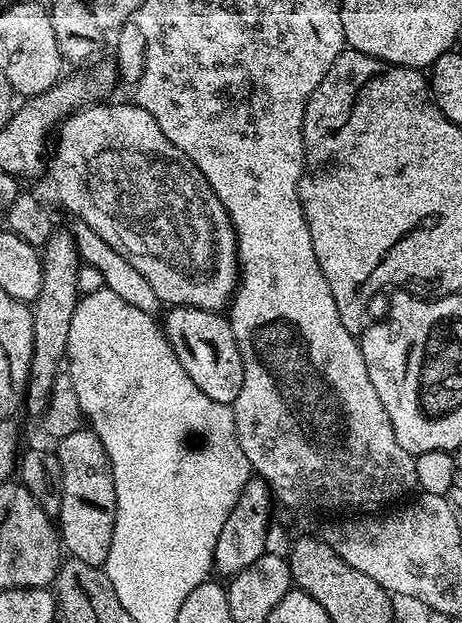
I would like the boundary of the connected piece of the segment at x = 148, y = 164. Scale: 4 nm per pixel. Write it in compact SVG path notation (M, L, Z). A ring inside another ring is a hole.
M94 102L86 107L81 108L78 112L74 112L73 115L66 118L65 121L60 125L59 135L55 140L55 148L57 144L57 180L61 183L61 196L65 199L65 204L74 212L75 215L81 216L77 217L80 220L80 223L91 226L91 230L95 230L95 234L99 234L104 240L106 240L111 247L113 247L117 252L123 252L128 256L129 260L135 266L135 270L139 270L139 274L143 274L151 286L155 290L157 296L162 300L166 305L169 306L184 306L187 308L202 308L208 312L221 312L222 309L226 307L232 301L235 295L235 284L234 281L229 281L229 252L231 256L231 225L229 222L229 211L225 208L223 202L219 200L215 194L215 190L207 182L205 175L197 169L195 162L189 155L187 155L183 150L179 150L179 146L175 146L175 142L171 142L171 138L167 138L167 134L163 132L159 126L159 122L147 111L146 108L142 108L140 104L136 102L130 102L130 104L109 104L113 102Z

